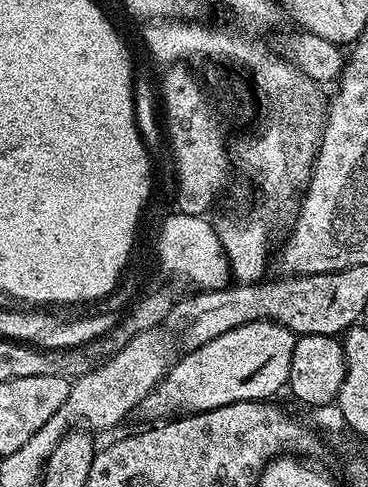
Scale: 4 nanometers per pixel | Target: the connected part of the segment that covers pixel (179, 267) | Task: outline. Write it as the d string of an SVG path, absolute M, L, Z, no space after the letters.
M179 210L164 220L160 228L160 264L176 280L193 284L196 290L226 288L230 284L230 269L217 227L204 216Z

